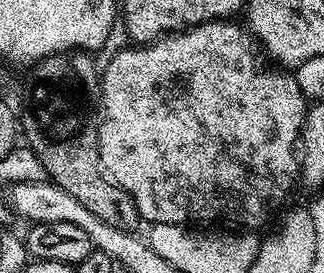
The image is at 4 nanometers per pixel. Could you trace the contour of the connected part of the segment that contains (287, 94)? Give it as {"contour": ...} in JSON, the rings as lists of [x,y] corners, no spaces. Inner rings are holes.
{"contour":[[[223,19],[220,21],[209,21],[203,25],[194,25],[190,29],[183,29],[180,33],[168,33],[164,37],[158,38],[157,41],[150,42],[149,45],[135,44],[134,49],[122,49],[114,58],[111,59],[100,73],[100,80],[102,83],[102,91],[100,94],[100,120],[98,123],[98,154],[100,155],[100,163],[107,177],[114,182],[115,185],[119,185],[124,191],[128,191],[128,195],[132,197],[136,203],[136,211],[138,212],[139,218],[143,222],[150,221],[154,225],[184,225],[189,226],[191,223],[198,223],[194,221],[223,221],[223,226],[226,227],[237,227],[242,231],[258,231],[261,230],[261,225],[266,220],[275,216],[278,204],[285,199],[290,193],[290,188],[293,187],[294,181],[299,180],[300,177],[300,153],[299,145],[300,138],[302,136],[302,124],[306,121],[306,110],[308,108],[308,102],[305,95],[300,91],[300,87],[296,83],[296,79],[289,72],[279,71],[277,68],[274,69],[262,69],[262,65],[258,62],[258,53],[260,57],[260,46],[257,41],[254,40],[249,28],[237,25],[237,20],[234,19]]]}

